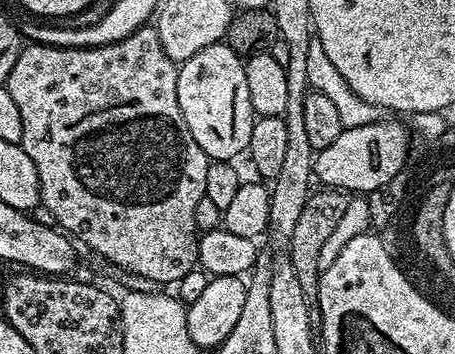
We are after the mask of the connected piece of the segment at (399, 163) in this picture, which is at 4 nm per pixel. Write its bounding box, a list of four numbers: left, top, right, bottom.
[314,119,412,195]

